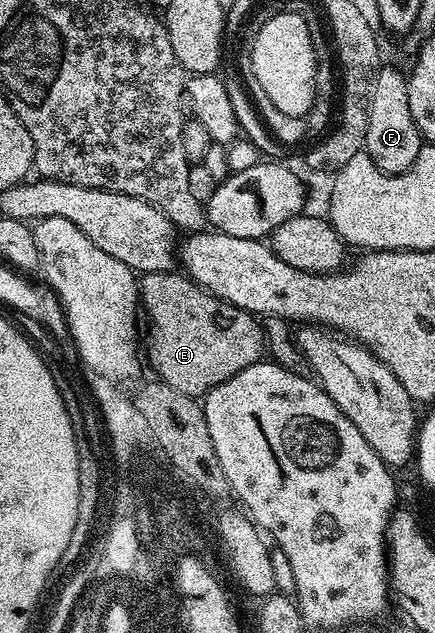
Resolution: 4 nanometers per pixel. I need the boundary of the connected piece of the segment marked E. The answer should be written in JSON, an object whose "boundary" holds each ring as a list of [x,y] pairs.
{"boundary":[[[178,270],[170,271],[148,271],[138,280],[139,284],[139,301],[141,304],[142,314],[147,315],[147,323],[151,326],[151,332],[145,335],[145,359],[151,362],[151,367],[156,371],[154,373],[157,379],[165,385],[172,386],[178,392],[191,395],[194,397],[206,396],[217,385],[221,385],[229,377],[233,377],[237,373],[241,373],[241,369],[245,369],[249,365],[260,362],[265,355],[265,340],[263,337],[263,324],[251,312],[241,309],[237,305],[227,303],[223,299],[218,299],[213,293],[209,293],[205,288],[198,287],[186,274],[180,273]]]}

